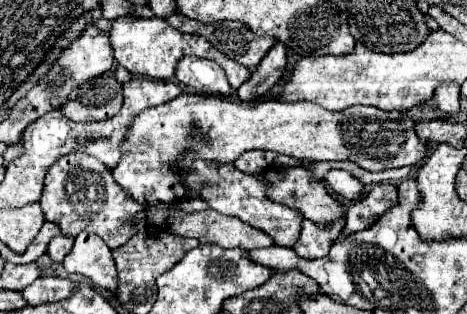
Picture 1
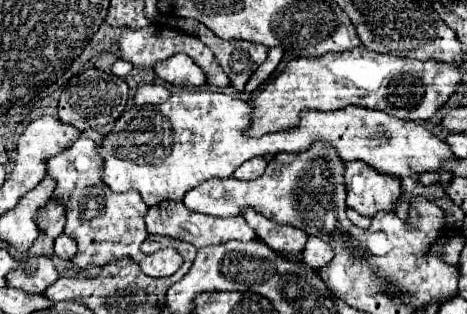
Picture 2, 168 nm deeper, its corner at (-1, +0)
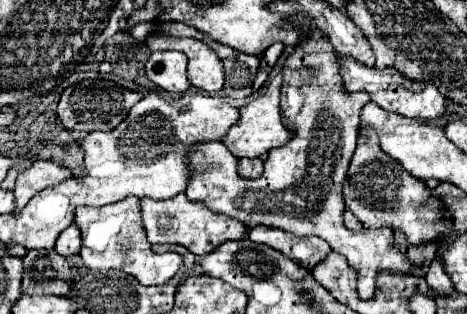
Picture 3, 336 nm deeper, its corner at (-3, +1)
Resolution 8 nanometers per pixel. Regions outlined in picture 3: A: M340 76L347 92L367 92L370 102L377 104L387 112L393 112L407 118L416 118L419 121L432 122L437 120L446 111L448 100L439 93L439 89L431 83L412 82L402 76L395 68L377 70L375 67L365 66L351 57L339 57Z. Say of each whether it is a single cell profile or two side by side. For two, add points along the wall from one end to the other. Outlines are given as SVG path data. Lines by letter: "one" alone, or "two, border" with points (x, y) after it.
A: one

